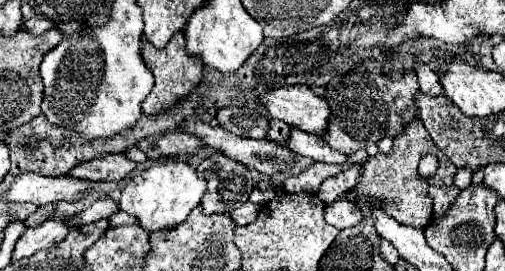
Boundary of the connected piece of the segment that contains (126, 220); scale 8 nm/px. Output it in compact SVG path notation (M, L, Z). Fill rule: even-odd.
M126 212L112 214L112 218L108 218L108 222L110 222L112 228L118 228L118 226L140 226L136 222L136 218L132 218L132 214L126 214Z

